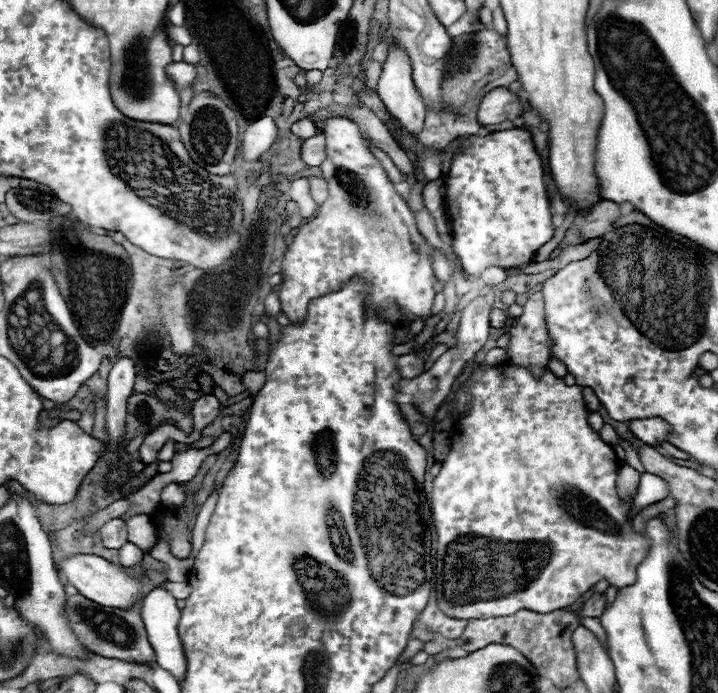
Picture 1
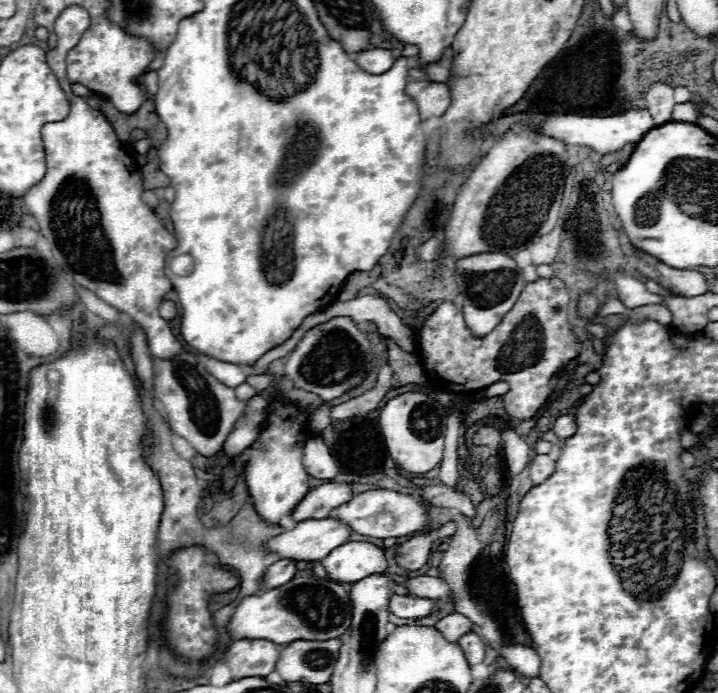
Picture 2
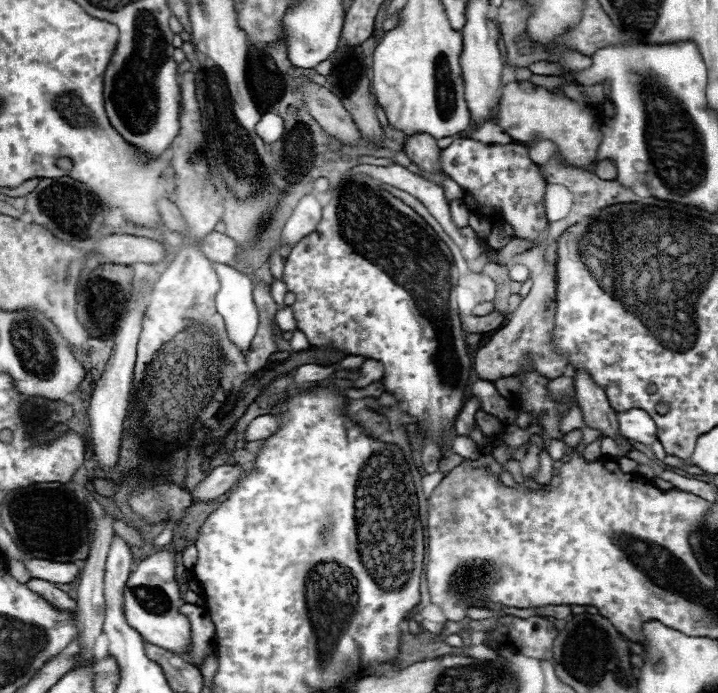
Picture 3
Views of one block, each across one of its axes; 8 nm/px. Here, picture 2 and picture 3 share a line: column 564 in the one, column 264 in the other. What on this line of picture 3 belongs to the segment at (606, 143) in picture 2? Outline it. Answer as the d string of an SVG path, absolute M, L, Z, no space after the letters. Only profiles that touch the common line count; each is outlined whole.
M262 114L262 118L256 124L256 134L266 144L274 144L284 134L284 120L278 114Z

